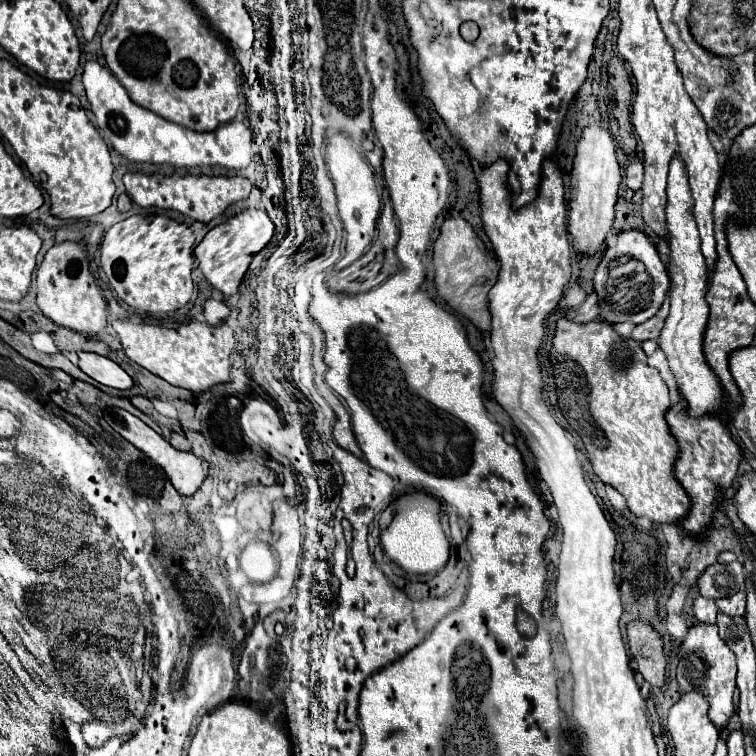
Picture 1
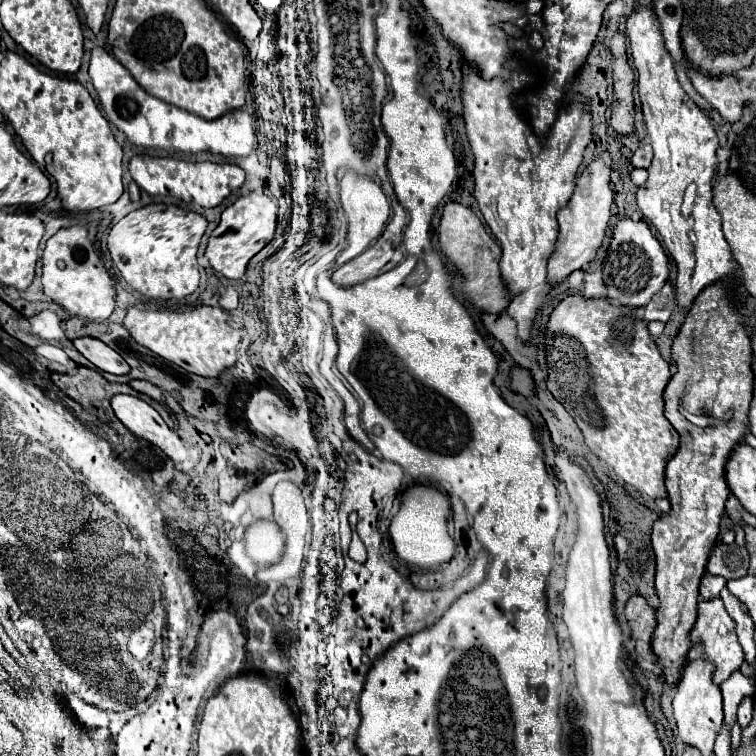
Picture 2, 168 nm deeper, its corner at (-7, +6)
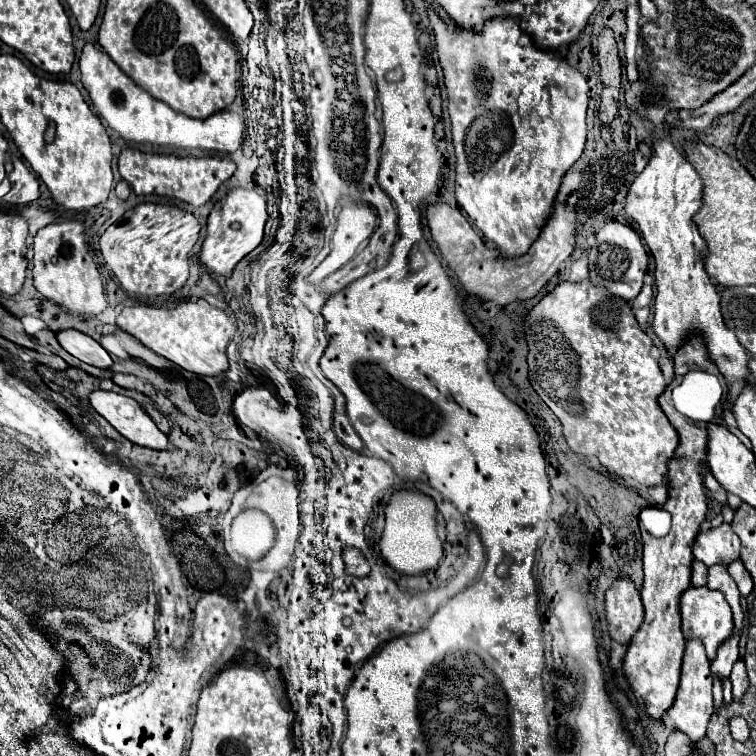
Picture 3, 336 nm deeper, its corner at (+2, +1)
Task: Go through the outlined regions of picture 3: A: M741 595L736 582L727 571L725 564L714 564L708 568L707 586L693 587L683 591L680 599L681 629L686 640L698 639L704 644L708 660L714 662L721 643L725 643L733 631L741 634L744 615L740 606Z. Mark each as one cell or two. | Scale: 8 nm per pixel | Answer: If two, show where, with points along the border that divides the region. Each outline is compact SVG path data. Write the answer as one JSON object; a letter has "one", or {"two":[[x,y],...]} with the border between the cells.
{"A":{"two":[[707,587],[712,590],[719,590],[723,594],[730,609],[735,629]]}}

